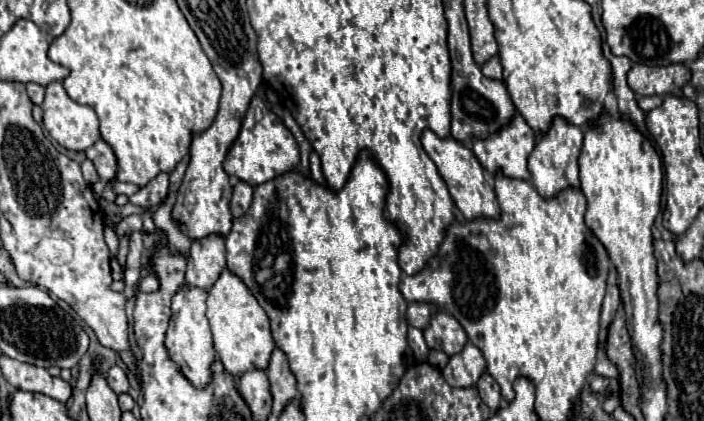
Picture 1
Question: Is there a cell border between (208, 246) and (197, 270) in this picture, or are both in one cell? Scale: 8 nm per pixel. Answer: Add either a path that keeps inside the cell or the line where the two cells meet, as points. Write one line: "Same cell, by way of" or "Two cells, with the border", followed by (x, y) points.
Same cell, by way of (202, 255)

